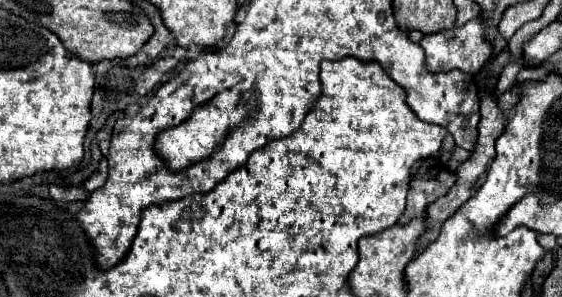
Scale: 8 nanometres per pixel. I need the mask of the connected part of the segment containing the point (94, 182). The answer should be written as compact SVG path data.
M103 159L101 163L99 163L99 169L85 181L85 189L91 193L91 191L95 191L95 189L99 189L103 183L105 183L105 179L107 179L107 161Z

